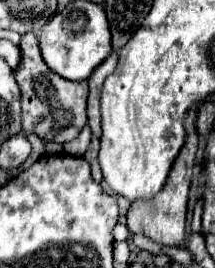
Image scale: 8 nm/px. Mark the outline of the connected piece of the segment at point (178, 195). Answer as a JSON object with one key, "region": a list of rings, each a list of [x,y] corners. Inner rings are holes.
{"region":[[[191,109],[185,119],[187,129],[187,141],[183,145],[183,151],[179,151],[175,165],[171,167],[171,173],[163,185],[163,189],[151,197],[151,199],[139,199],[133,201],[127,213],[127,227],[131,233],[143,233],[145,237],[151,237],[153,241],[159,241],[163,245],[183,245],[185,243],[185,219],[187,219],[187,193],[191,183],[191,173],[195,165],[195,151],[197,151],[197,129],[195,129],[197,109]]]}

